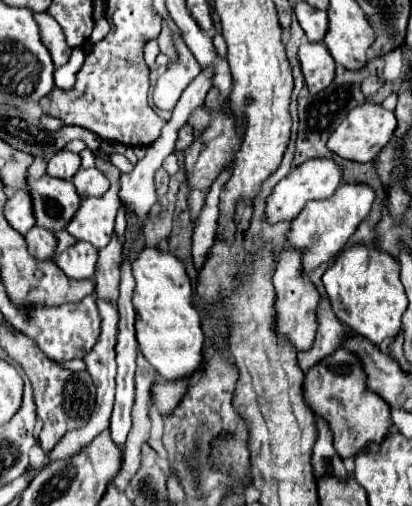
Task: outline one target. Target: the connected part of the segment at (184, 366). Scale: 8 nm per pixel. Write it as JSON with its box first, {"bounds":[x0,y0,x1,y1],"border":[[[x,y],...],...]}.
{"bounds":[132,246,204,380],"border":[[[146,246],[132,264],[136,288],[132,304],[136,310],[136,338],[144,358],[164,380],[180,380],[202,368],[204,330],[200,312],[192,304],[192,282],[184,264],[172,252]]]}

